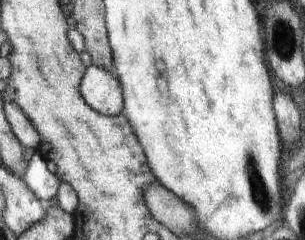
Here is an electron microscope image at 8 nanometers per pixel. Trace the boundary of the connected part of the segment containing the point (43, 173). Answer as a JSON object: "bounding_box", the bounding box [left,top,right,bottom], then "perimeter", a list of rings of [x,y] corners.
{"bounding_box":[21,149,60,204],"perimeter":[[[36,149],[34,155],[28,161],[28,167],[21,175],[22,181],[28,185],[28,189],[34,192],[39,199],[46,204],[58,191],[60,179],[46,168],[47,160]]]}

